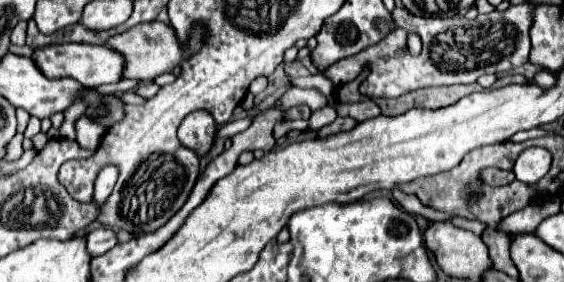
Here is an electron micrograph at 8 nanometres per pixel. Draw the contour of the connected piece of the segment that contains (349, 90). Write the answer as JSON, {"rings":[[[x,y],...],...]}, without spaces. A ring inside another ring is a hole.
{"rings":[[[363,70],[357,80],[353,80],[351,84],[345,84],[345,86],[339,88],[339,98],[341,98],[343,102],[355,102],[355,100],[359,102],[359,100],[361,100],[361,94],[357,92],[357,86],[359,86],[359,82],[361,82],[361,76],[367,76],[367,72],[369,72],[369,70]]]}

